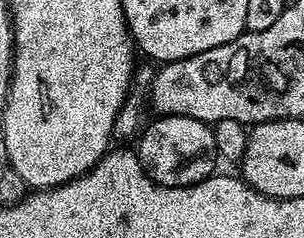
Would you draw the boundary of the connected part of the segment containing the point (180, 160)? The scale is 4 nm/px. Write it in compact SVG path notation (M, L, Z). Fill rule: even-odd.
M164 114L154 120L156 122L148 121L143 126L137 138L137 142L139 142L137 160L143 166L144 174L162 186L192 186L198 182L204 182L216 173L217 155L213 144L213 132L208 123L202 122L198 116L190 114Z

